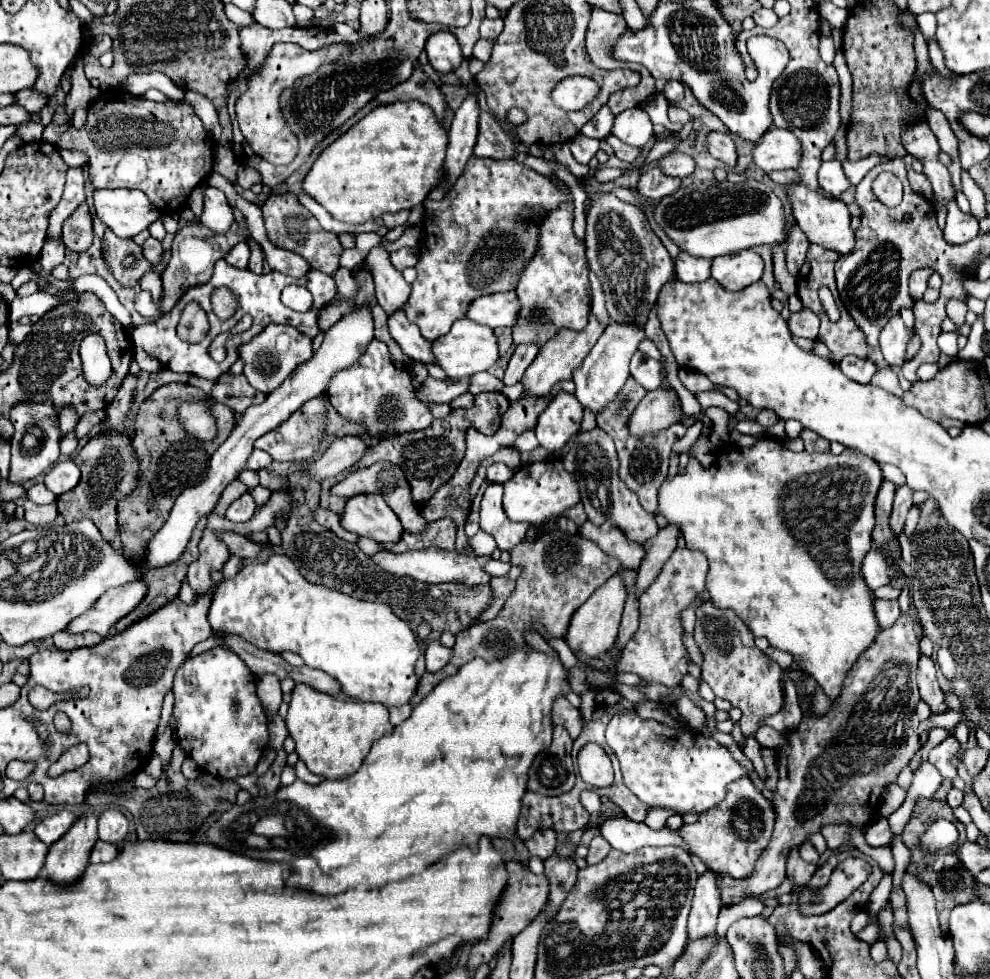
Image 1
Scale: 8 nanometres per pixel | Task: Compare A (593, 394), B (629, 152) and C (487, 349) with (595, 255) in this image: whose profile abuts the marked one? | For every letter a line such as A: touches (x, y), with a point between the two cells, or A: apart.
A: touches (627, 323)
B: apart
C: apart

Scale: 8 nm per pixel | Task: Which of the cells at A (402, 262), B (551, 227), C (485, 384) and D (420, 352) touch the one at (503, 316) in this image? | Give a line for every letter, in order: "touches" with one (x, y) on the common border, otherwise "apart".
A: apart
B: touches (519, 307)
C: apart
D: apart

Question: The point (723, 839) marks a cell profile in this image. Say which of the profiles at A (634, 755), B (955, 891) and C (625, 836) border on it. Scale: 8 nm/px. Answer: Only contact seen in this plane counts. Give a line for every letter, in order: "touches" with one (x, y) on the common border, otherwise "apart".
A: touches (724, 796)
B: apart
C: touches (681, 836)

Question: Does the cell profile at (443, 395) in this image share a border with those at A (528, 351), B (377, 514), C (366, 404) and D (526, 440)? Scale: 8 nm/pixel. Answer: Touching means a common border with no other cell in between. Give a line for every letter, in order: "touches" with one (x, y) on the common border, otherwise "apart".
A: apart
B: apart
C: touches (419, 398)
D: apart

